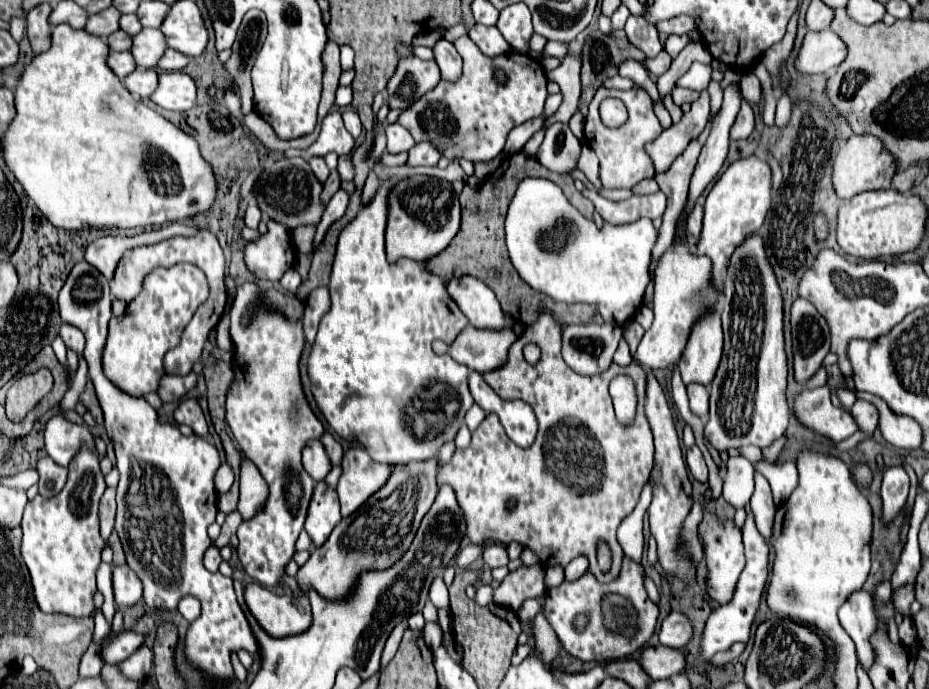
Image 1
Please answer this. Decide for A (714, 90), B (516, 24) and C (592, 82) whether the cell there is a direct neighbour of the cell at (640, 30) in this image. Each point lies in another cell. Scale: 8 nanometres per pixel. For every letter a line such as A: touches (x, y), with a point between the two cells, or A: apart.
A: apart
B: apart
C: touches (633, 44)

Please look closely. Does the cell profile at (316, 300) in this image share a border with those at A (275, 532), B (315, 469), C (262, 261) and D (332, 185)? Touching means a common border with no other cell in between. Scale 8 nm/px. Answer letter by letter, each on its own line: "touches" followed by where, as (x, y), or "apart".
A: touches (303, 330)
B: apart
C: apart
D: apart

